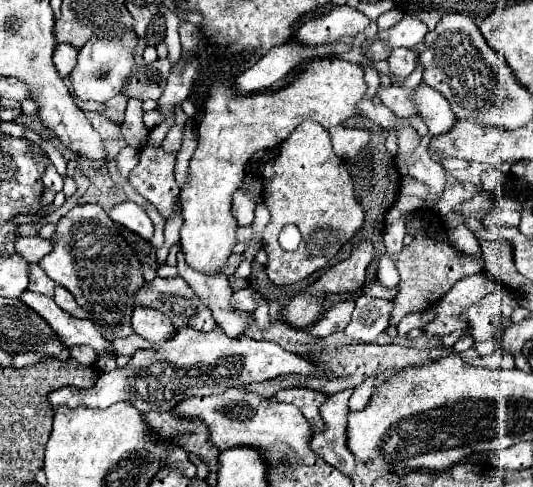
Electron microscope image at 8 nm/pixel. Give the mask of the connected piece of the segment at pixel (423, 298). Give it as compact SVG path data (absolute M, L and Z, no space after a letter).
M415 236L411 244L403 246L403 250L395 256L395 266L399 270L401 282L399 282L399 292L393 298L393 310L391 310L391 326L397 326L401 322L401 318L409 312L425 312L431 306L435 306L435 302L447 294L455 282L477 274L483 266L483 262L473 260L471 256L461 256L457 254L449 244L433 240L431 236Z

